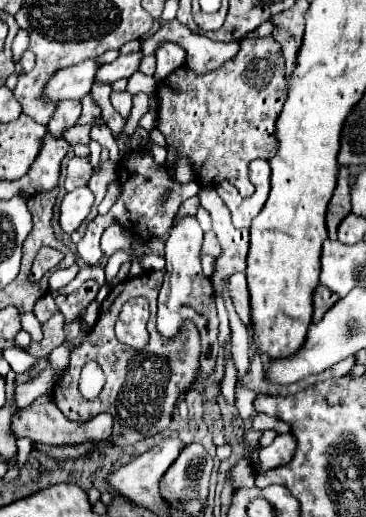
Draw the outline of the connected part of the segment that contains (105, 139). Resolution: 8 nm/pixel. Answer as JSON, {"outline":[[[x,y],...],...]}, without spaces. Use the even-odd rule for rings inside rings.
{"outline":[[[93,125],[93,129],[91,129],[91,139],[109,149],[113,163],[119,161],[119,149],[117,149],[117,143],[115,143],[115,139],[113,139],[113,133],[111,133],[111,129],[109,129],[107,125]]]}

